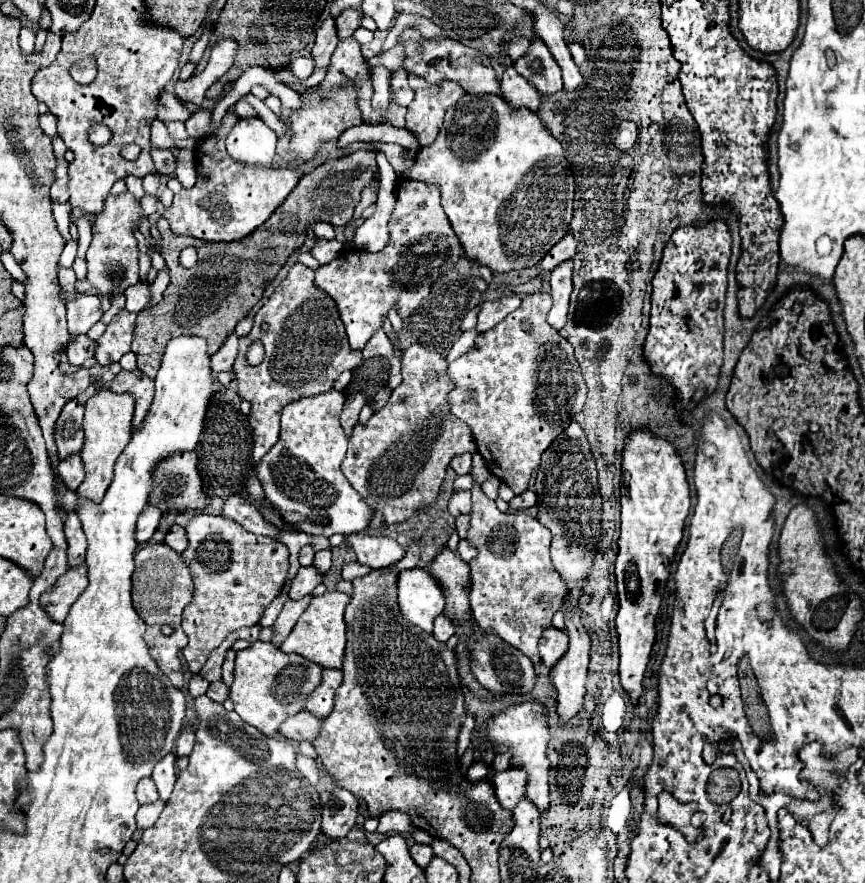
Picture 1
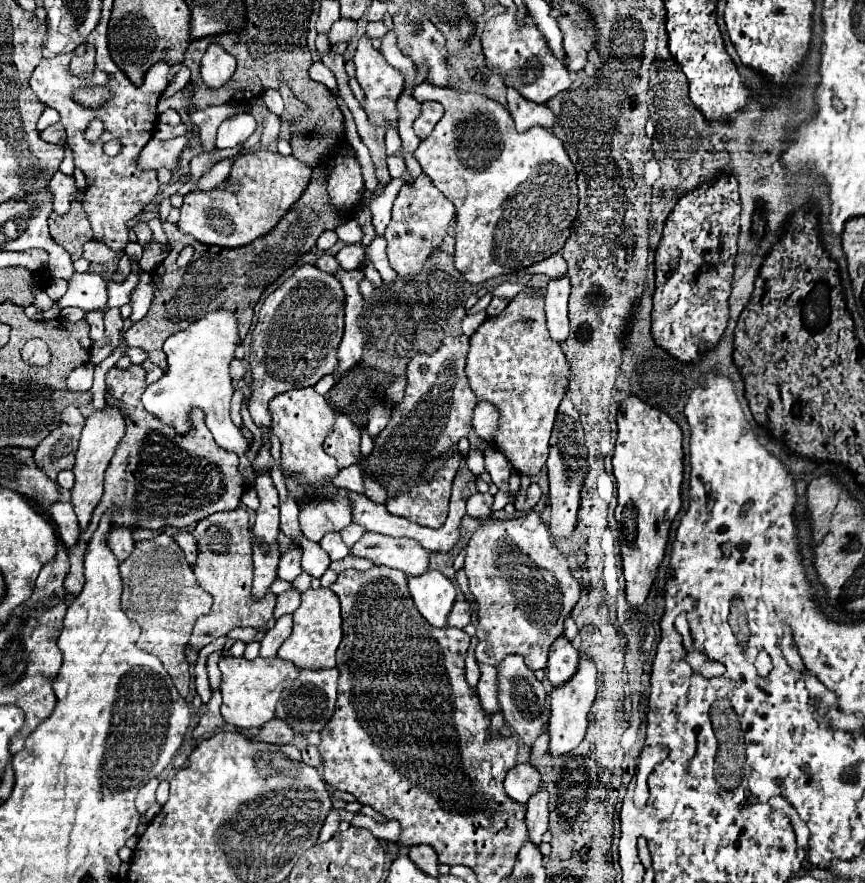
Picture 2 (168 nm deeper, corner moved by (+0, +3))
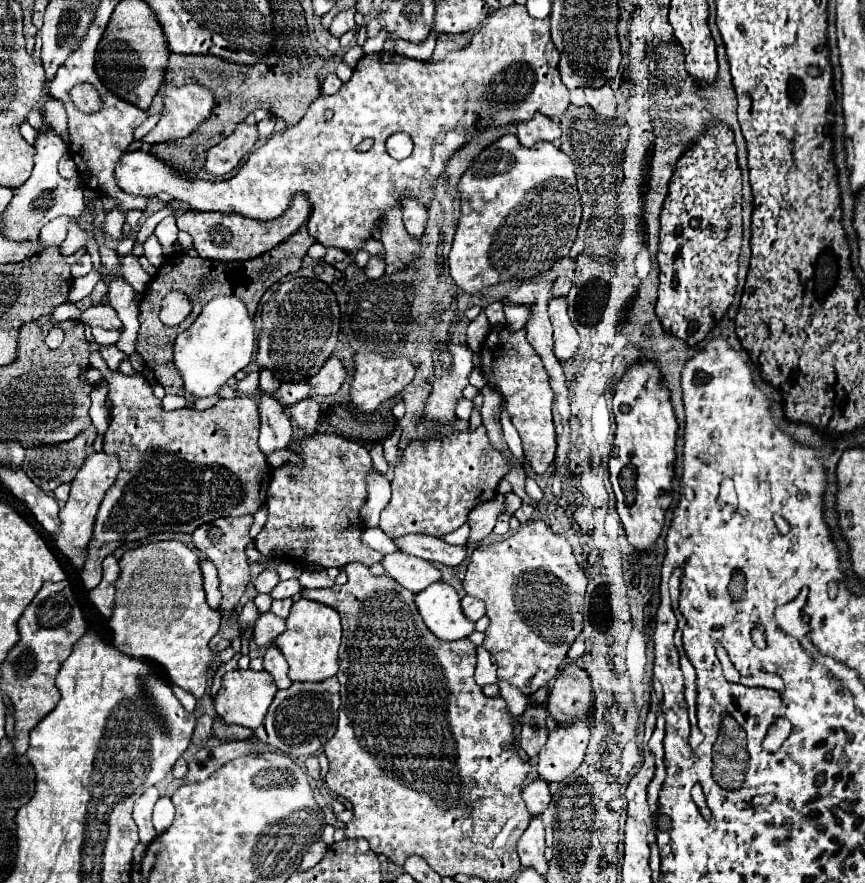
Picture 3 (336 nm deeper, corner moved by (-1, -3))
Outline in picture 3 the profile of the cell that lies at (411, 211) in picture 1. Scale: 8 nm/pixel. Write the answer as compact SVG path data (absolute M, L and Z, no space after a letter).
M331 357L317 375L313 375L313 379L309 381L309 385L313 387L313 393L319 397L325 395L335 395L339 391L339 387L343 385L347 377L347 371L343 367L343 361L337 357Z

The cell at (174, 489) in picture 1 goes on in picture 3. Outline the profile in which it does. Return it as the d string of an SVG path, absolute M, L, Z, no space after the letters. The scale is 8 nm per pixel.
M95 345L95 353L93 357L89 357L91 365L97 367L103 375L103 379L107 381L109 385L109 395L107 395L107 401L111 403L109 407L109 429L105 431L105 445L103 445L103 451L105 453L117 453L119 455L119 463L121 463L121 471L113 483L113 487L105 493L105 499L99 507L99 513L97 513L97 521L95 521L95 529L93 529L93 537L89 541L89 547L87 547L87 561L83 565L83 569L79 571L81 575L81 581L85 585L85 589L93 589L101 583L101 559L111 553L111 551L105 551L105 545L123 545L125 541L139 541L139 539L145 539L149 535L155 535L155 533L165 533L165 531L177 531L177 533L193 533L199 525L203 523L211 523L219 517L241 517L241 515L253 515L263 503L265 503L265 493L267 493L267 487L269 487L269 479L271 479L271 469L267 465L267 459L265 455L261 453L261 449L257 447L257 437L259 437L259 415L257 415L257 403L249 397L237 397L237 399L221 399L217 405L213 405L211 409L205 409L205 411L195 411L195 409L175 409L175 411L165 411L161 407L161 399L157 399L153 395L153 389L149 385L149 381L141 375L141 373L135 373L135 375L125 375L121 371L111 371L107 367L107 363L101 359L101 353Z

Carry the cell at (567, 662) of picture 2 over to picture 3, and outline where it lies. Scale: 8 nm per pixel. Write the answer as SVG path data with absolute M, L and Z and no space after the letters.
M571 663L561 669L551 687L547 711L557 723L583 717L583 713L591 711L591 681L581 667Z

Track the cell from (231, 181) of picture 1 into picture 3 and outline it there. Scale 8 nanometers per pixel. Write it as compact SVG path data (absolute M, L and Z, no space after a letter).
M293 195L293 201L289 209L279 217L271 221L259 221L249 219L237 213L205 213L205 211L185 211L177 217L177 227L181 231L187 231L193 237L193 247L201 257L217 259L217 261L245 261L259 257L265 251L271 251L275 245L285 241L289 235L293 235L301 223L307 219L311 211L307 195Z

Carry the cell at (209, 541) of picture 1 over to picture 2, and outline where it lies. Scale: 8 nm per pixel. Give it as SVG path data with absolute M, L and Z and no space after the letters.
M244 509L234 511L222 511L214 513L206 519L202 519L196 529L192 531L196 543L198 543L198 563L194 567L194 575L200 583L200 587L212 595L214 605L212 611L204 617L200 617L194 625L194 633L190 637L190 647L200 651L210 641L224 637L236 627L262 627L272 617L276 595L268 593L264 599L256 601L250 595L252 587L252 535L248 525L248 513Z

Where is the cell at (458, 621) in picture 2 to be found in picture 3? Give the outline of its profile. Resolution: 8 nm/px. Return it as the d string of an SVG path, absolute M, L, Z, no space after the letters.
M465 595L465 597L461 599L461 607L463 607L465 617L467 617L471 623L475 623L477 619L481 619L481 617L485 615L485 605L483 605L483 601L479 601L479 599L475 599L475 597Z

